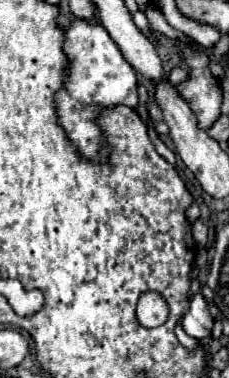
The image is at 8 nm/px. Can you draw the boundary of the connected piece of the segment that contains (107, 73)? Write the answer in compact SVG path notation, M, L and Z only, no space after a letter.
M75 20L67 28L67 58L71 62L69 78L65 80L63 90L59 90L57 110L59 122L69 132L75 146L87 158L107 158L107 148L103 146L103 136L93 124L99 106L117 106L125 104L135 108L139 102L137 96L137 76L131 64L123 58L119 46L111 40L107 30L99 24L89 24L85 20Z

